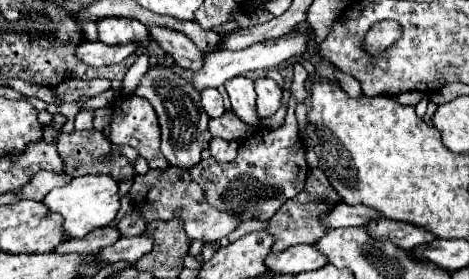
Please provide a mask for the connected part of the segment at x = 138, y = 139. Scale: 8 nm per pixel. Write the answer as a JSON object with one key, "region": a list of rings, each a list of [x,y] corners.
{"region":[[[131,94],[127,98],[119,96],[113,104],[113,120],[109,140],[113,144],[127,144],[139,150],[139,154],[147,160],[149,168],[167,168],[167,158],[159,152],[159,122],[153,106]]]}

